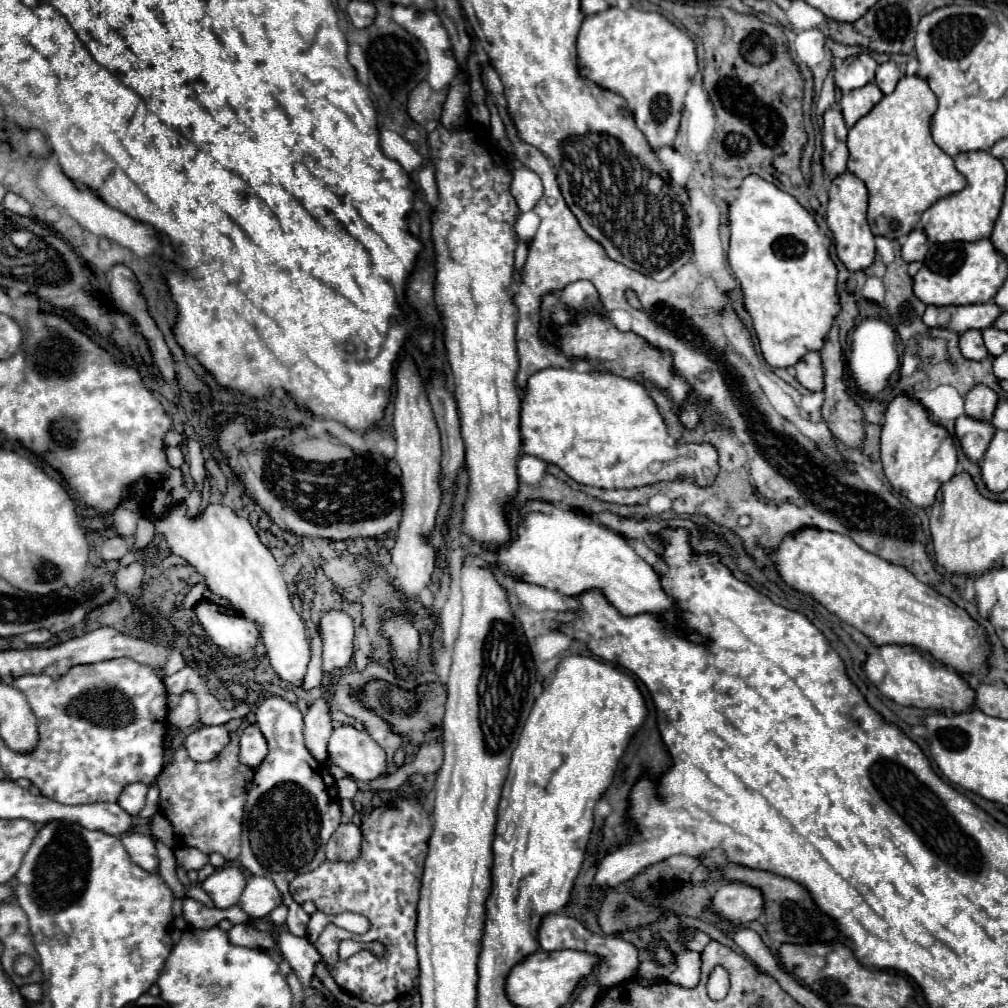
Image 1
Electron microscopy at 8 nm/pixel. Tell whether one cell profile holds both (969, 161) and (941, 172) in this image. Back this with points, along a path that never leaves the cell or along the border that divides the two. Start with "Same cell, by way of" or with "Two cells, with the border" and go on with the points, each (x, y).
Two cells, with the border (920, 226), (922, 214), (934, 202), (944, 198), (944, 196), (960, 192), (960, 190), (966, 187), (966, 177), (961, 172), (958, 172), (954, 159)

